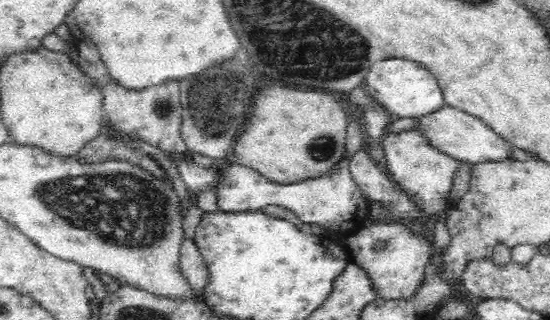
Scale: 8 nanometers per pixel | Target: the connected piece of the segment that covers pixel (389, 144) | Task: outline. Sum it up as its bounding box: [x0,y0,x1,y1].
[380,129,462,215]

